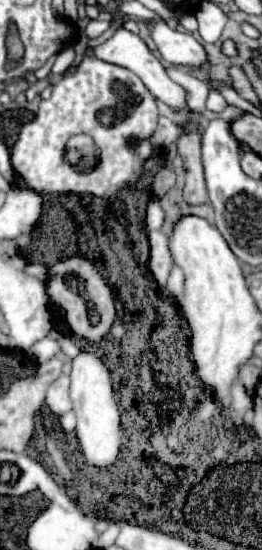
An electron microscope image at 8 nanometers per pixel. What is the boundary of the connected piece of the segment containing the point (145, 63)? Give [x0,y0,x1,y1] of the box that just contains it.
[94,26,186,108]

